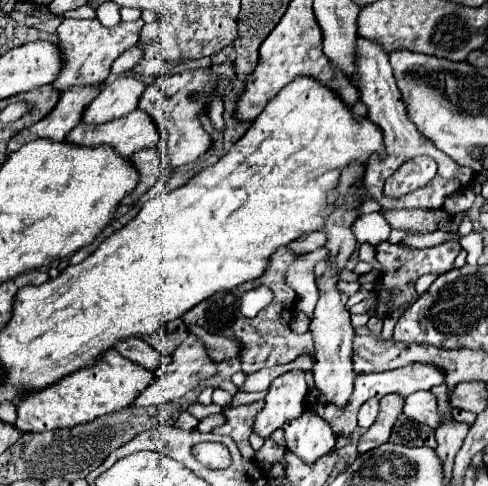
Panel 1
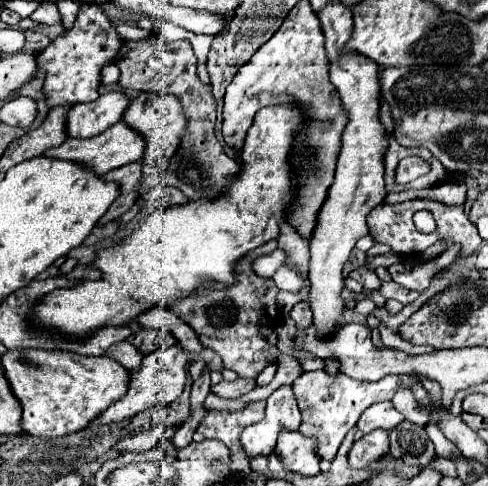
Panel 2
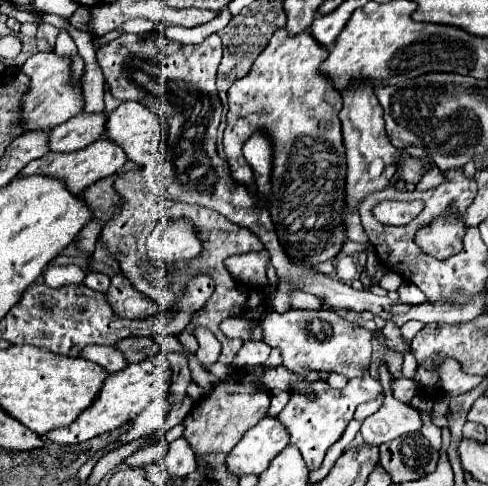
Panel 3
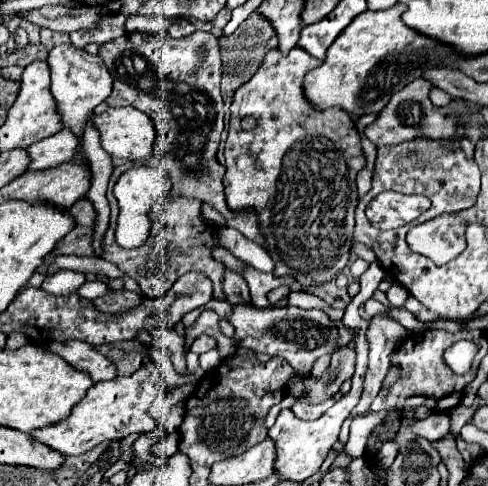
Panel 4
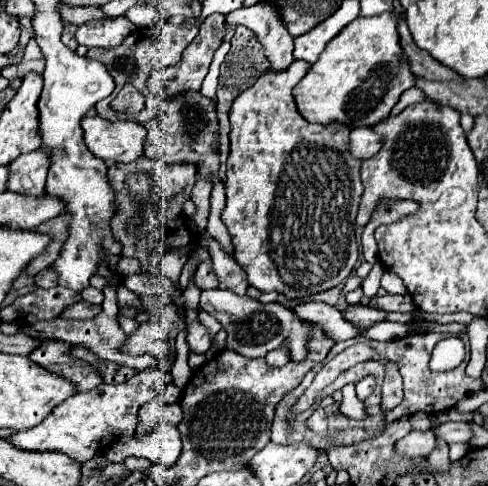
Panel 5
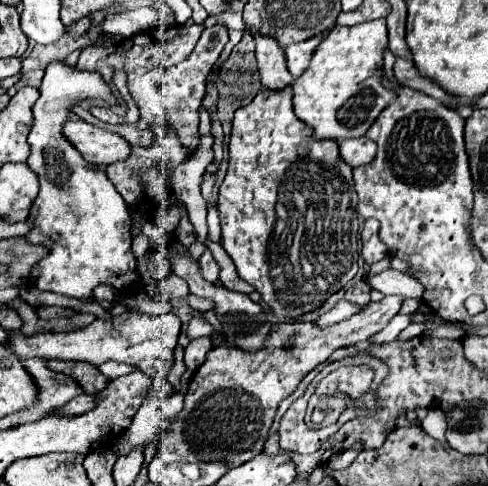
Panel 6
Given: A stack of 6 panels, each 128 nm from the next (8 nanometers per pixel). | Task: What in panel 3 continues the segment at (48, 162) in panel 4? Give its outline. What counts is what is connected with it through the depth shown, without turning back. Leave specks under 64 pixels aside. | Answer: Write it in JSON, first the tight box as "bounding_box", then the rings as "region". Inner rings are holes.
{"bounding_box":[48,114,104,152],"region":[[[78,114],[48,134],[50,152],[76,152],[86,148],[104,136],[104,116],[100,114]]]}

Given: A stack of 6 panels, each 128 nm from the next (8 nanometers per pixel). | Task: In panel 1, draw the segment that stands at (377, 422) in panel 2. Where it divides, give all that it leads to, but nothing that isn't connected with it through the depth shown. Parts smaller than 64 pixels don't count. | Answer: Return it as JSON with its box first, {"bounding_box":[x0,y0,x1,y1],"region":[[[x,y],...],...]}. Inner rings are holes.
{"bounding_box":[358,398,380,428],"region":[[[372,398],[368,402],[364,402],[360,406],[360,412],[358,412],[358,426],[362,428],[368,428],[376,422],[376,416],[380,412],[380,400],[378,398]]]}

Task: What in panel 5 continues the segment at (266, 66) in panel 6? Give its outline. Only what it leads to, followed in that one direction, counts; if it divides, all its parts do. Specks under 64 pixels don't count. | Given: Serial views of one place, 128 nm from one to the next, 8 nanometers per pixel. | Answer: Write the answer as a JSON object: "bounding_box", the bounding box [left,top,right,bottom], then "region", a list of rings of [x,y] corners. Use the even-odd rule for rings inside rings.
{"bounding_box":[226,2,294,72],"region":[[[260,2],[248,8],[242,6],[240,10],[228,14],[226,22],[232,26],[246,26],[254,32],[256,40],[264,46],[264,56],[268,58],[272,72],[282,72],[292,64],[294,38],[288,36],[288,30],[280,24],[272,4],[268,4],[268,8]]]}

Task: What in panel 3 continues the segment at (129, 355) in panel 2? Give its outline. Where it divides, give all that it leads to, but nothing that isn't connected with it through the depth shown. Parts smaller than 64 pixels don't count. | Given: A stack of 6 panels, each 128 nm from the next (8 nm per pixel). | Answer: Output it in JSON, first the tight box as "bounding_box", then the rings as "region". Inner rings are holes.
{"bounding_box":[80,346,126,374],"region":[[[86,346],[80,352],[80,358],[92,360],[94,364],[102,366],[108,374],[114,374],[126,368],[124,356],[120,356],[120,350],[114,346]]]}

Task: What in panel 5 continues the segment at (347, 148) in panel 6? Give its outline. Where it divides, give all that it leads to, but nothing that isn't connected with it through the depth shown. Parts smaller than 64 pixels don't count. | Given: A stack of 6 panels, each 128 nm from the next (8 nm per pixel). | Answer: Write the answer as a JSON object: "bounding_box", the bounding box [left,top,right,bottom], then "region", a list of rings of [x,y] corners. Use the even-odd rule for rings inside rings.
{"bounding_box":[350,128,382,160],"region":[[[352,128],[350,130],[350,154],[358,160],[368,160],[378,154],[382,148],[380,136],[376,136],[370,128]]]}

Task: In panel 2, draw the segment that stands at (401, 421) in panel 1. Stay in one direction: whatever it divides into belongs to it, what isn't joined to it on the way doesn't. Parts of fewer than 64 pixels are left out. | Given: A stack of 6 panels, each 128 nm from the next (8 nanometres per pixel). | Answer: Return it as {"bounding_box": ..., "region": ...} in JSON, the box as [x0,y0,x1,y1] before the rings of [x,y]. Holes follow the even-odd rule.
{"bounding_box":[390,420,436,466],"region":[[[406,420],[396,432],[390,432],[390,456],[410,466],[426,466],[434,460],[436,452],[426,430]]]}

